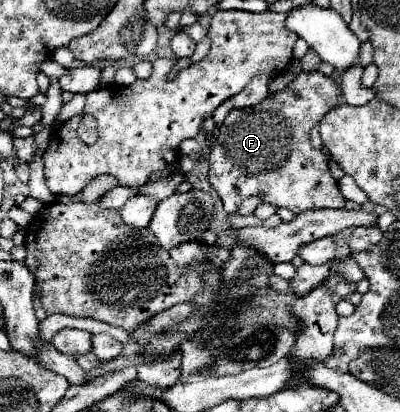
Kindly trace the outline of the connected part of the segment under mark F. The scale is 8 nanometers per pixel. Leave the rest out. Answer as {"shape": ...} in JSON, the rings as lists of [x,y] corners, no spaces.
{"shape":[[[302,71],[296,81],[292,81],[284,91],[274,97],[264,99],[262,103],[248,109],[234,109],[226,117],[222,129],[216,137],[216,147],[210,153],[210,175],[208,181],[220,195],[226,213],[236,213],[238,205],[250,195],[266,193],[266,201],[284,209],[290,209],[294,215],[300,215],[310,209],[342,209],[346,199],[342,197],[336,179],[328,173],[326,155],[312,147],[310,129],[320,123],[320,119],[336,107],[340,97],[340,87],[332,77],[326,77],[318,71]]]}

